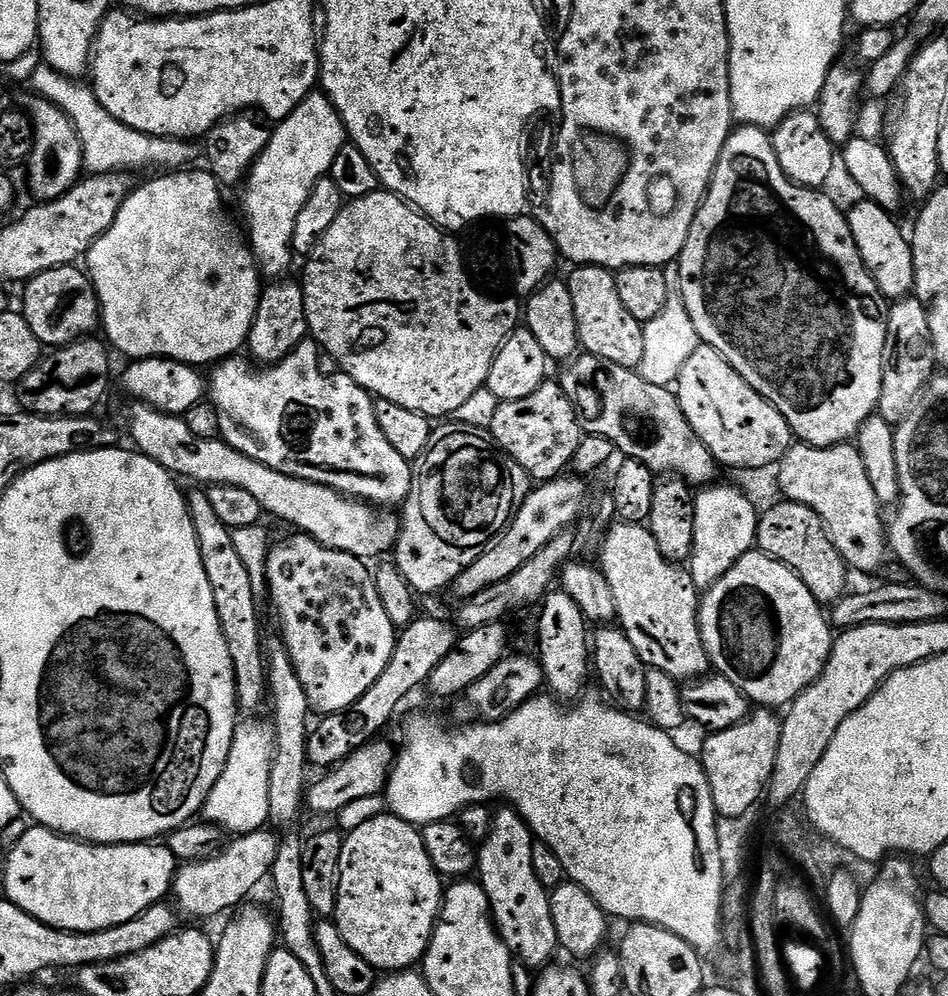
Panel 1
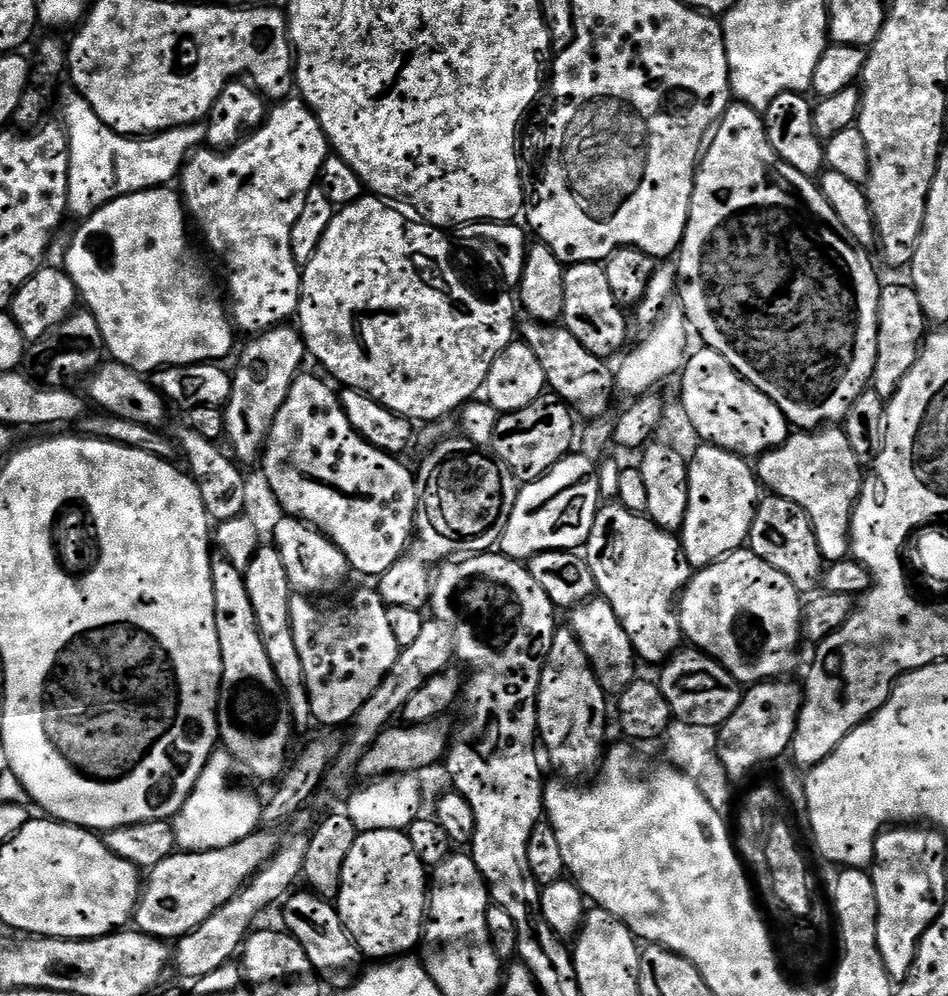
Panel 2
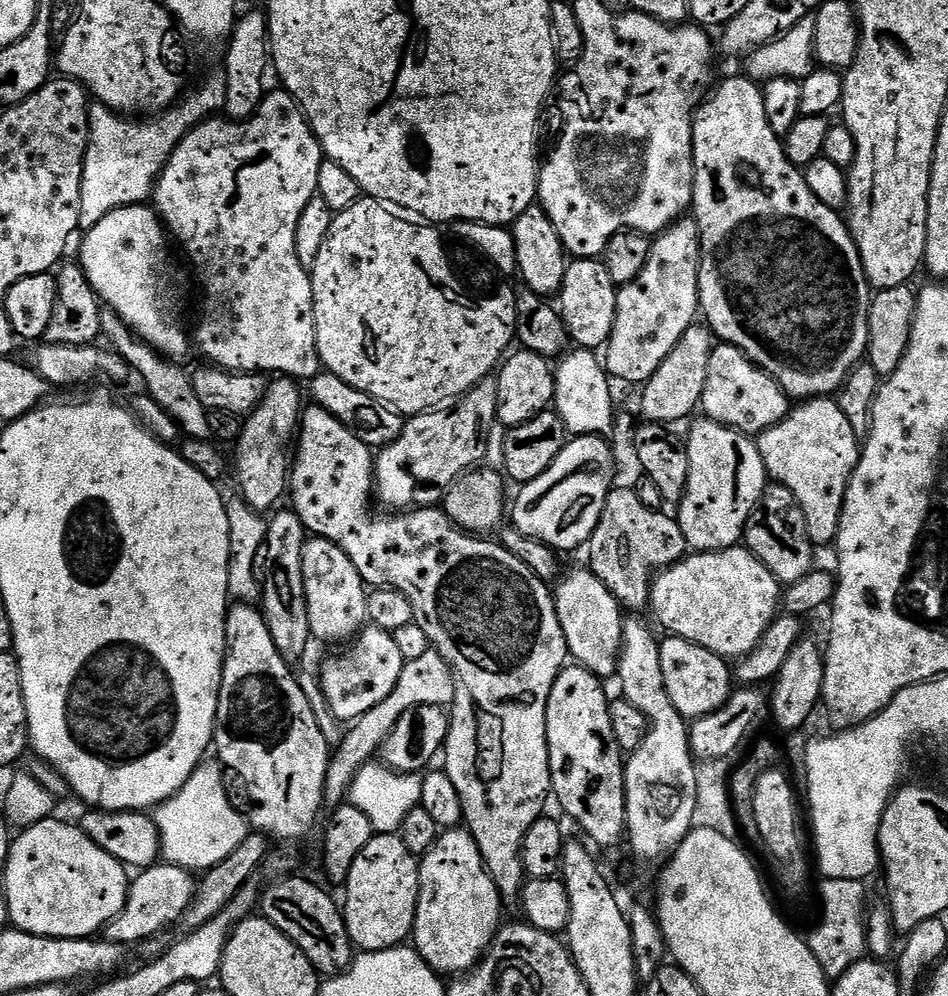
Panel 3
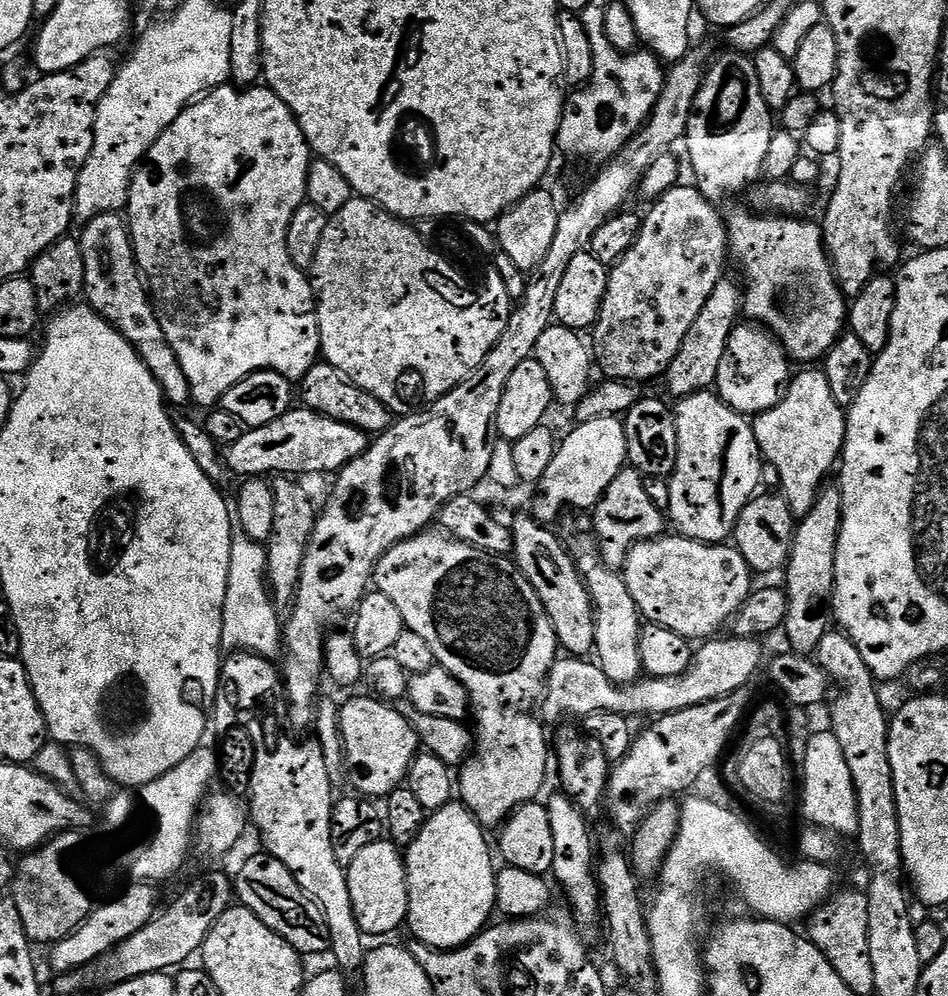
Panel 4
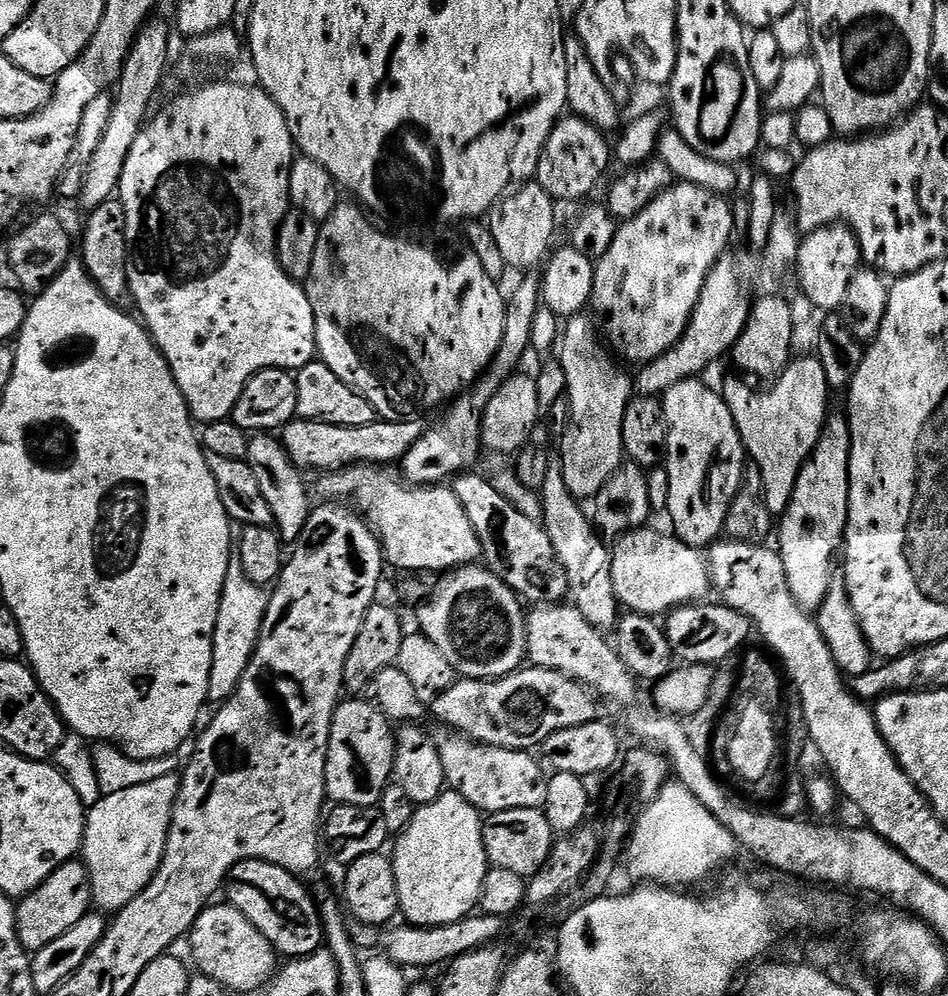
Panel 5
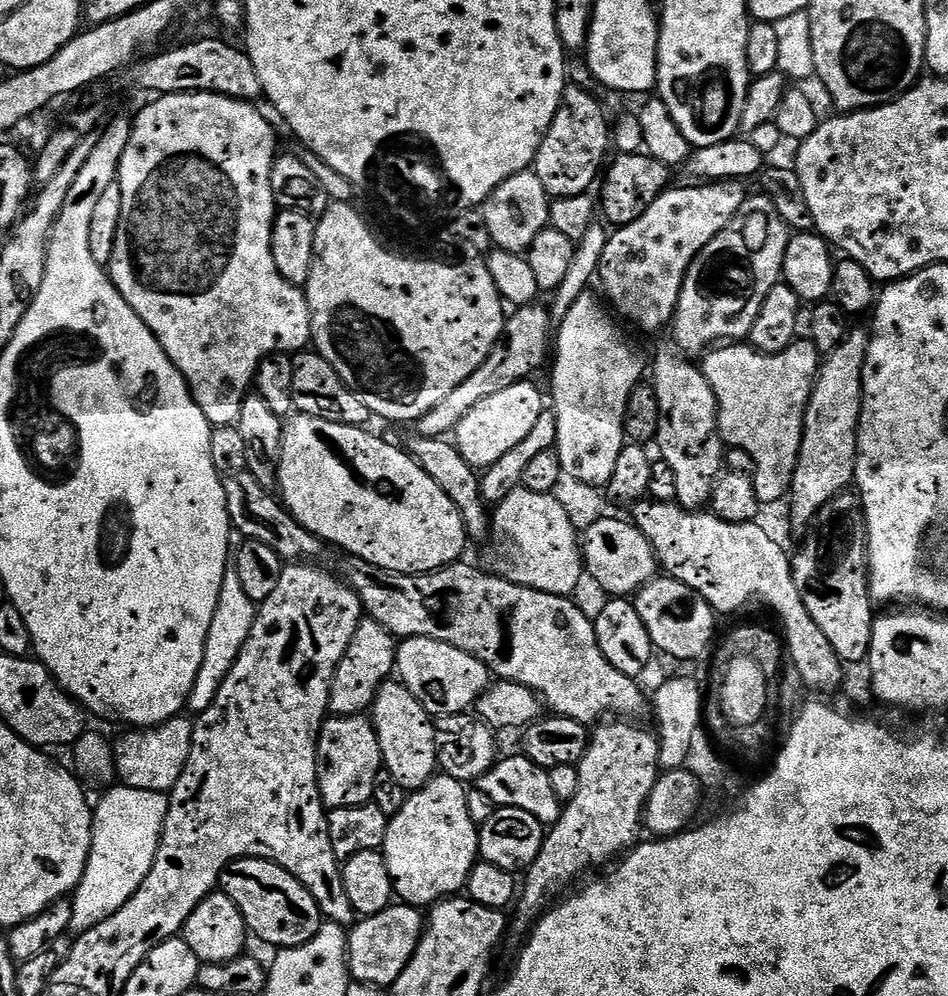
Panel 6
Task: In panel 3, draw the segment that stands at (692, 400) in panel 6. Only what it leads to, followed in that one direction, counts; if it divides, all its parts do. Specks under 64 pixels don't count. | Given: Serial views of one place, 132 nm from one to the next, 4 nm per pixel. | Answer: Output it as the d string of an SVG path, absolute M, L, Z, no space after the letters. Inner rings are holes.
M700 418L700 421L692 428L692 433L686 436L686 447L688 450L688 485L684 491L684 499L678 505L678 523L682 534L686 538L689 549L696 552L720 552L723 548L735 548L744 540L744 530L748 527L752 513L755 512L757 504L763 498L766 491L766 485L769 483L770 477L768 471L764 468L762 462L762 454L760 453L757 441L751 435L738 432L734 428L727 428L724 424L719 424L717 420Z

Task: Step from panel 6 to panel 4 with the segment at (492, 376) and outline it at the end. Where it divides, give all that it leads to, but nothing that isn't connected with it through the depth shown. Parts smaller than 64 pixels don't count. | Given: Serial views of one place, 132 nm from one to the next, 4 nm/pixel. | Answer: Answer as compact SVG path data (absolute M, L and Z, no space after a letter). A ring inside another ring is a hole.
M293 406L286 414L282 414L282 418L274 418L274 422L266 422L266 426L244 431L242 438L238 438L238 442L227 445L223 458L228 463L233 477L236 478L264 478L269 475L267 472L280 472L276 474L283 474L288 478L305 478L304 476L312 476L315 472L339 473L341 468L354 462L354 458L363 456L368 451L369 443L369 433L358 430L346 422L326 418L309 408Z

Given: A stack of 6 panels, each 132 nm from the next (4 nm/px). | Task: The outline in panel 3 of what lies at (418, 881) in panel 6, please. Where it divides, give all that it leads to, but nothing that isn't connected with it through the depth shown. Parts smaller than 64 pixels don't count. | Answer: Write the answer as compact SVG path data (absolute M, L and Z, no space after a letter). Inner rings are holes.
M463 827L441 831L434 846L419 861L420 893L416 903L416 926L414 947L429 968L437 974L463 974L476 968L491 947L493 937L501 927L500 903L502 897L488 873L478 842L474 842L471 832Z

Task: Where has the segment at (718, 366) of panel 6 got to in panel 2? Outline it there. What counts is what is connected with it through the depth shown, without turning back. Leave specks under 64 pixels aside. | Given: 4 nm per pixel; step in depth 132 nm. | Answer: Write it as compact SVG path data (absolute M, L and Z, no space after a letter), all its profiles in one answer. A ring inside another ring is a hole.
M825 426L819 430L797 431L789 435L787 442L759 457L754 471L771 495L793 500L806 510L818 538L818 550L822 550L825 561L840 561L849 555L852 511L866 481L860 473L862 465L843 427Z

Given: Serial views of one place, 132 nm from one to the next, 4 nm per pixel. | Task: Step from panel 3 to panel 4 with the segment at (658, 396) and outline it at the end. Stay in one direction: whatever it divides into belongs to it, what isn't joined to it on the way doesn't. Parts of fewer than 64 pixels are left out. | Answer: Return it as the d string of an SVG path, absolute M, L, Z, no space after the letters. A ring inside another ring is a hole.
M722 278L714 286L706 306L702 306L694 326L686 334L674 362L670 362L666 373L668 388L676 398L693 396L695 392L707 392L715 385L718 378L718 366L722 366L722 354L726 354L726 342L732 331L738 327L742 316L742 284L739 279Z

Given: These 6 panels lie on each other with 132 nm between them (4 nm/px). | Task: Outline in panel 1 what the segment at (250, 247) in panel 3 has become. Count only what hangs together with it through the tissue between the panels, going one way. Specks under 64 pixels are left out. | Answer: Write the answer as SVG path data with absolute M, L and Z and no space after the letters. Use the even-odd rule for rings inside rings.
M313 90L284 120L275 125L266 150L256 160L248 179L242 185L244 191L244 216L248 219L246 239L257 265L265 277L280 278L294 261L292 239L294 222L310 190L332 171L338 150L346 143L344 119L325 96L323 91Z

